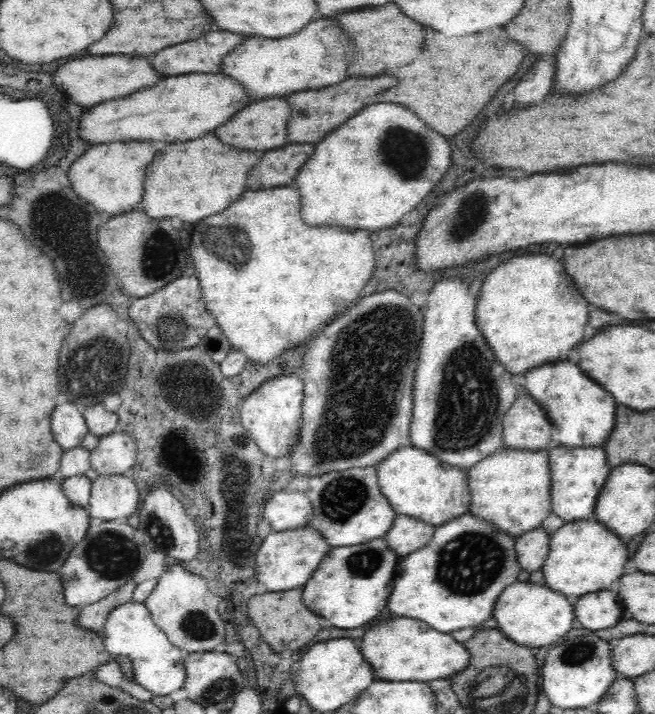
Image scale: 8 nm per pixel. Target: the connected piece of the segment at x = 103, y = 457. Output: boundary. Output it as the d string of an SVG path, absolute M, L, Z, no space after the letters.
M114 432L100 437L98 445L90 453L91 469L100 475L122 475L125 471L135 466L137 458L137 447L128 435Z

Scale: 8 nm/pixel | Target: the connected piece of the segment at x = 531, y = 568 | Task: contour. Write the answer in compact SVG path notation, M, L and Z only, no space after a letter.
M540 526L516 536L516 554L520 567L532 573L541 569L549 552L550 535Z

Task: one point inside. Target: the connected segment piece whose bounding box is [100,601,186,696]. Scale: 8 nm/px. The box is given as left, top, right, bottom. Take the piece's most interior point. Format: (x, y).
(129, 631)

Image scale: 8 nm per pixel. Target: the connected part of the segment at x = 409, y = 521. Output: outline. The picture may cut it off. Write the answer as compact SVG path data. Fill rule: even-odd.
M395 515L390 530L385 533L388 546L398 556L406 556L426 546L434 536L435 526L406 515Z

